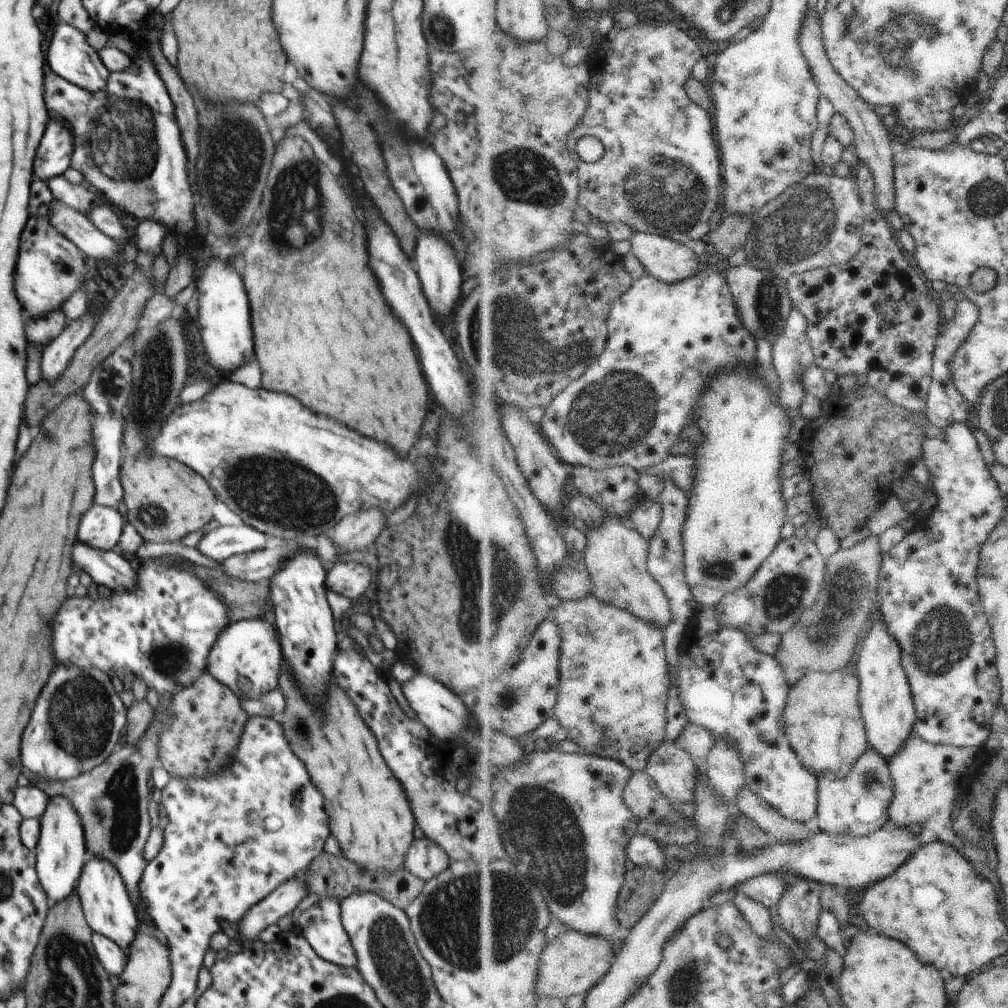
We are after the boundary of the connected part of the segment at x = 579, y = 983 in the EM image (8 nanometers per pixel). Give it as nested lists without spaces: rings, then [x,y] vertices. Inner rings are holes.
[[[572,929],[556,940],[550,940],[548,949],[544,950],[540,960],[540,982],[538,982],[539,998],[562,998],[588,994],[611,973],[617,960],[619,946],[611,938],[584,934]]]

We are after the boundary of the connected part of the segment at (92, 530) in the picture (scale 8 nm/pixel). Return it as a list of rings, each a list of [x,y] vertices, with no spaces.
[[[94,504],[80,522],[78,540],[94,549],[112,551],[120,540],[124,521],[115,508]]]

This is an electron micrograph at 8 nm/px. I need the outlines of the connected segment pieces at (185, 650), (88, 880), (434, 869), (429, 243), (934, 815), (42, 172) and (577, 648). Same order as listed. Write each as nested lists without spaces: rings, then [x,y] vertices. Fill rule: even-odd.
[[[174,556],[139,560],[133,565],[139,581],[132,591],[112,591],[110,599],[100,597],[98,600],[72,594],[54,622],[54,656],[65,665],[99,668],[110,678],[116,675],[123,680],[126,672],[132,672],[143,678],[148,689],[156,690],[159,696],[166,692],[173,692],[174,696],[206,670],[210,649],[228,625],[227,608],[217,593],[195,577],[187,565],[178,563]]]
[[[90,858],[77,882],[76,891],[79,892],[83,911],[91,929],[95,933],[111,938],[128,954],[131,944],[135,941],[141,920],[118,870],[107,860]]]
[[[426,836],[414,838],[406,851],[404,860],[405,868],[425,881],[446,870],[452,861],[443,848]]]
[[[422,234],[418,244],[416,244],[416,264],[418,264],[418,276],[424,288],[424,294],[430,302],[430,308],[438,318],[448,318],[456,307],[456,302],[460,300],[462,294],[462,272],[458,260],[461,257],[454,252],[440,236],[436,234]]]
[[[915,733],[891,763],[892,778],[896,782],[896,798],[889,812],[890,825],[910,827],[922,824],[934,830],[938,841],[948,843],[962,852],[963,839],[955,833],[951,812],[960,791],[960,780],[980,752],[979,747],[955,747],[930,744]]]
[[[50,120],[42,144],[36,152],[34,178],[47,181],[63,175],[71,166],[71,156],[75,150],[72,129],[62,120]]]
[[[595,594],[588,596],[584,600],[564,601],[558,608],[554,608],[553,618],[558,622],[560,630],[563,631],[563,657],[561,662],[562,680],[560,680],[560,698],[558,707],[556,708],[556,717],[562,722],[563,728],[568,730],[570,739],[580,747],[581,752],[602,756],[602,758],[612,758],[624,762],[630,770],[639,773],[647,771],[648,760],[652,754],[656,753],[668,743],[668,716],[666,715],[666,706],[668,706],[668,698],[670,698],[670,664],[666,660],[666,638],[662,638],[662,628],[656,624],[650,624],[646,620],[642,620],[639,615],[634,616],[628,610],[622,610],[614,604],[604,604]]]

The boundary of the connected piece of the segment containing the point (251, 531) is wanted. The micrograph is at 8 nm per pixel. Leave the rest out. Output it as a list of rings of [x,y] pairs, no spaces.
[[[221,525],[204,534],[197,549],[219,563],[228,557],[255,551],[266,545],[267,535],[251,526]]]

